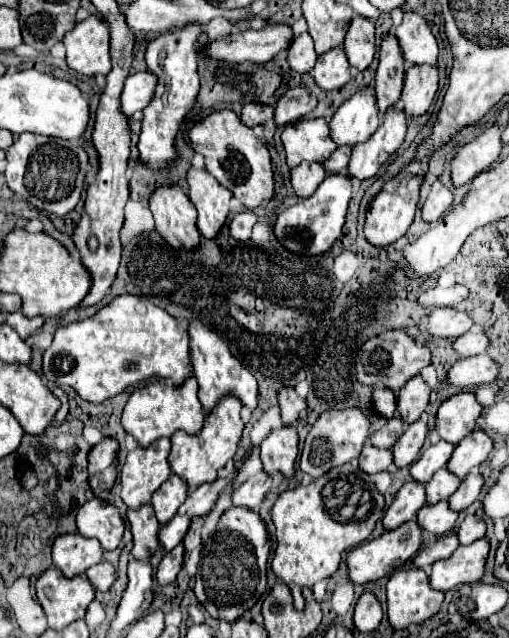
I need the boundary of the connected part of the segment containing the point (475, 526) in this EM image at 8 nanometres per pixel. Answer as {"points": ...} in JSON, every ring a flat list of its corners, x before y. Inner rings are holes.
{"points":[[466,515,466,519,462,521,462,525,458,527,458,541,460,545,470,545,476,539,482,539,486,533,486,525,482,519,478,519,476,515]]}

